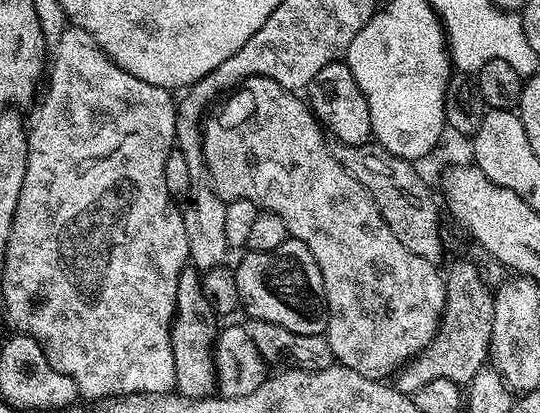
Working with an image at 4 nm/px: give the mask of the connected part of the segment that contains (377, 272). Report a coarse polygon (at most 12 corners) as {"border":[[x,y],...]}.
{"border":[[245,78],[209,111],[206,177],[312,252],[366,370],[446,303],[336,160],[305,97]]}

